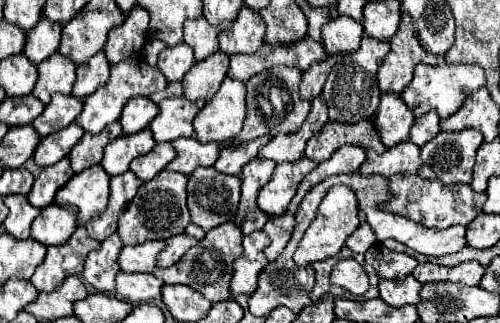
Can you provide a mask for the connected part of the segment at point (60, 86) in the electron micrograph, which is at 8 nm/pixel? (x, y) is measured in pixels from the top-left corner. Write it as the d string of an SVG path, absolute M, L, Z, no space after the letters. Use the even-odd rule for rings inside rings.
M60 52L52 54L52 58L46 58L44 62L38 64L38 80L32 90L36 98L40 98L44 104L50 102L52 94L62 92L70 94L76 78L76 64L68 62Z

